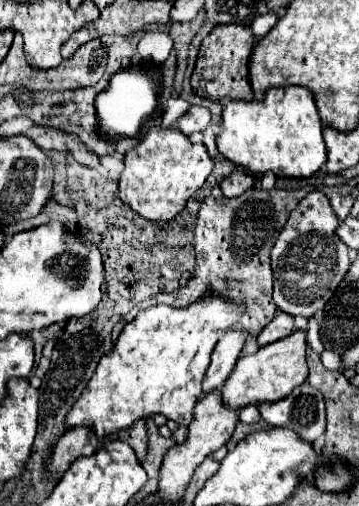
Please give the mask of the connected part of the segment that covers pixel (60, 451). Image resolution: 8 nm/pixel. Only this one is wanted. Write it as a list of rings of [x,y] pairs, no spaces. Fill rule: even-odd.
[[[82,425],[72,427],[56,443],[46,467],[52,473],[58,471],[62,475],[74,459],[78,459],[82,455],[92,455],[98,447],[100,447],[100,439],[96,437],[96,433],[90,427],[82,427]]]

